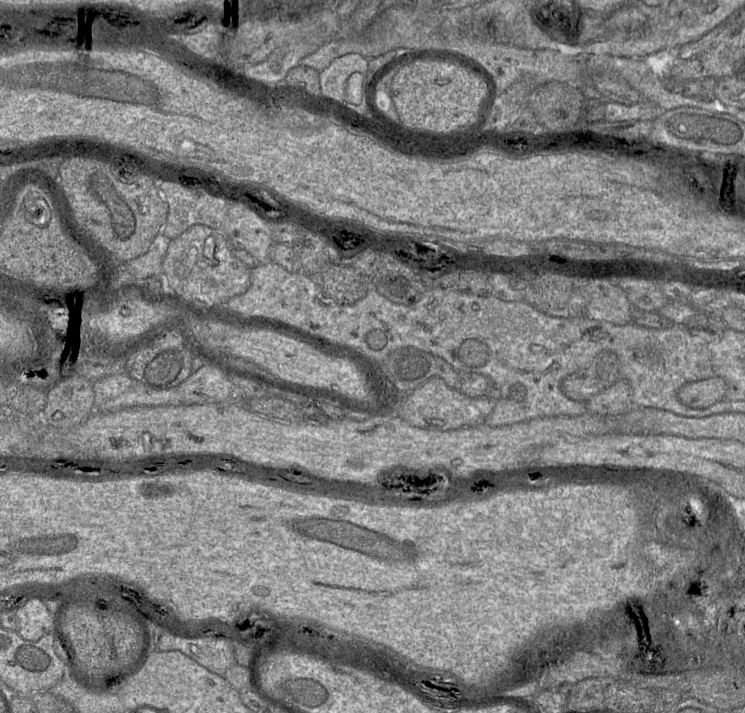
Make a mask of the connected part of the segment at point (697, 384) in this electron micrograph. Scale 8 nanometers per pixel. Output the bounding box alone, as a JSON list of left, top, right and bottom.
[678,377,727,408]

